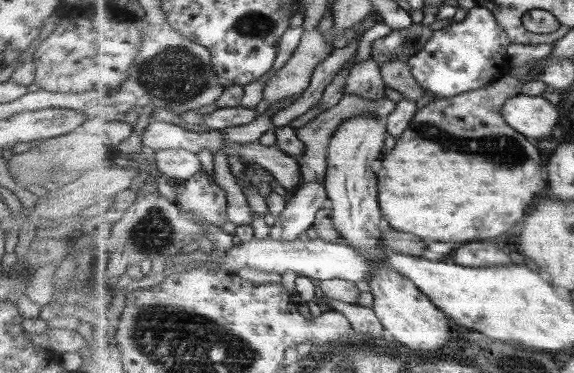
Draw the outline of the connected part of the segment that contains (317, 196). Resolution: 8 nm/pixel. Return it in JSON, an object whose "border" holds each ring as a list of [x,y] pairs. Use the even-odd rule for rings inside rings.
{"border":[[[325,181],[304,182],[286,203],[284,211],[272,226],[271,237],[275,240],[292,241],[301,238],[317,222],[317,215],[330,198]]]}

